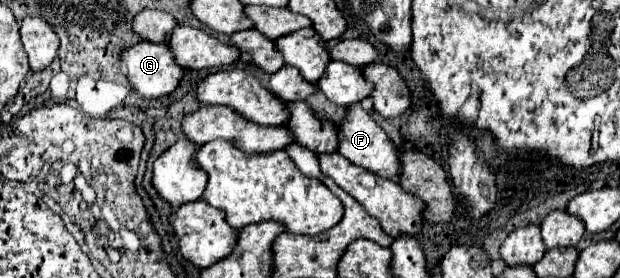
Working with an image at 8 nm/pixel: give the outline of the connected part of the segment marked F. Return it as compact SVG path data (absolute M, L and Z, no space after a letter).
M352 104L348 108L346 120L340 122L340 148L338 152L348 158L352 164L362 166L364 170L376 174L376 176L384 176L388 180L396 178L396 172L400 172L400 160L396 160L396 146L392 144L392 140L388 138L388 134L374 122L374 118L362 110L360 104Z

